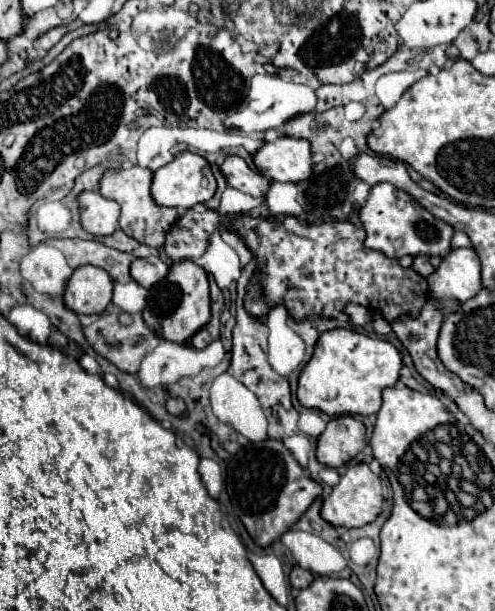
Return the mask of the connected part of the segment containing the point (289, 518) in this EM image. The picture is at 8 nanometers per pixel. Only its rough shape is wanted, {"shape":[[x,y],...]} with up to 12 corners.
{"shape":[[276,439],[248,443],[226,491],[258,547],[322,493]]}

